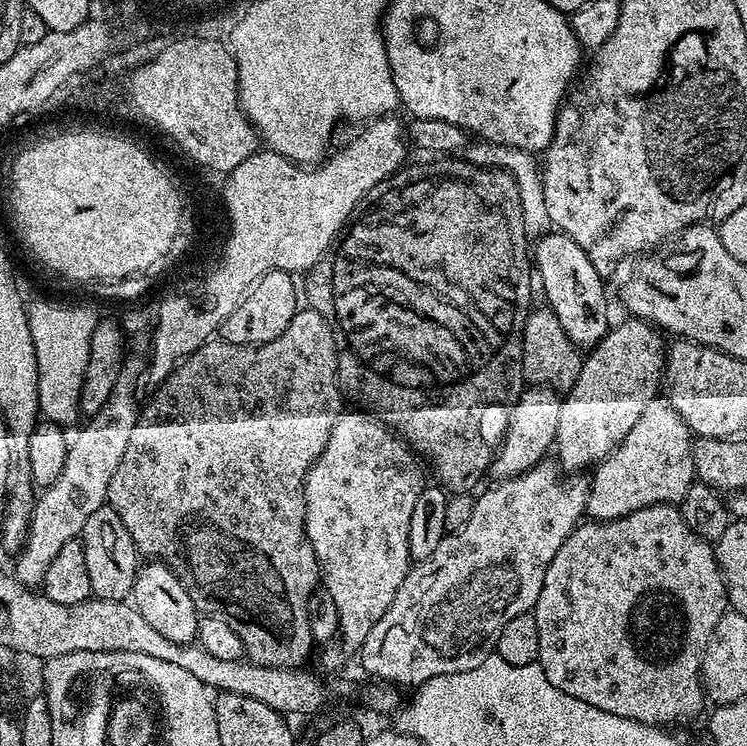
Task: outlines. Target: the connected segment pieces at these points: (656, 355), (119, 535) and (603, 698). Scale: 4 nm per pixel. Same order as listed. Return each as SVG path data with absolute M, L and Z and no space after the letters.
M624 318L583 357L584 365L574 386L567 389L560 401L554 456L565 473L583 473L580 472L583 468L591 469L607 458L626 434L634 430L634 422L642 418L642 410L657 399L666 363L663 338L645 320Z
M107 506L94 510L94 514L86 518L86 526L80 531L79 539L84 545L86 574L90 574L92 596L97 600L127 601L136 585L138 553L130 538L130 530L122 526L122 518Z
M655 504L642 510L634 510L634 514L626 514L617 520L597 520L581 522L576 529L562 542L558 554L554 554L554 562L546 570L546 578L542 582L542 590L538 594L538 602L534 615L538 622L538 646L540 647L539 665L550 678L550 683L558 686L562 694L570 694L570 698L578 698L590 706L598 706L598 710L606 710L606 714L618 714L618 718L630 718L639 724L653 726L672 726L668 724L684 724L692 720L706 705L704 681L700 678L700 667L710 642L710 634L714 634L714 626L724 612L729 611L728 585L716 561L716 549L709 541L702 539L682 518L679 507L674 504Z

